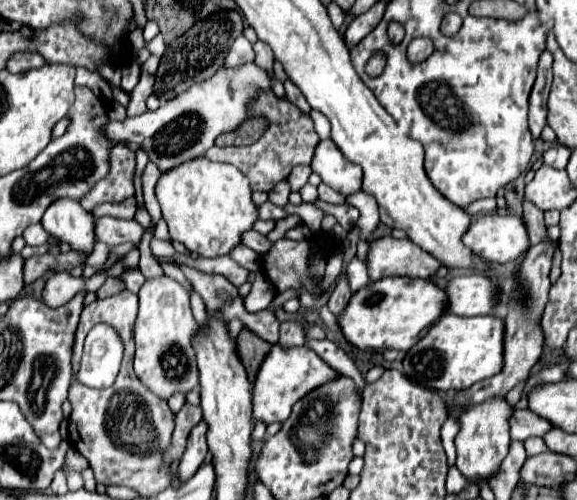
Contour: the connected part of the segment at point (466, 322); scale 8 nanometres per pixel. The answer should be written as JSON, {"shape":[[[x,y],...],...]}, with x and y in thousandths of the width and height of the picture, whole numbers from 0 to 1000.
{"shape":[[[773,626],[700,718],[700,746],[721,770],[756,782],[808,778],[835,758],[856,754],[870,742],[870,666],[873,642],[863,630],[842,634],[787,634]]]}

